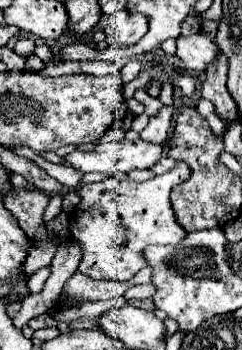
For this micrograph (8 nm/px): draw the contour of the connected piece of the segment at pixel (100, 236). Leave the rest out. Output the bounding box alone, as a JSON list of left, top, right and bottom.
[69,161,189,281]

